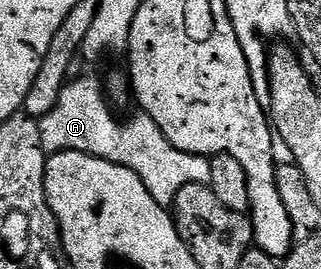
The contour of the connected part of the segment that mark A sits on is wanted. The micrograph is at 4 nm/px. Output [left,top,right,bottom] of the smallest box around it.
[39,80,211,206]

